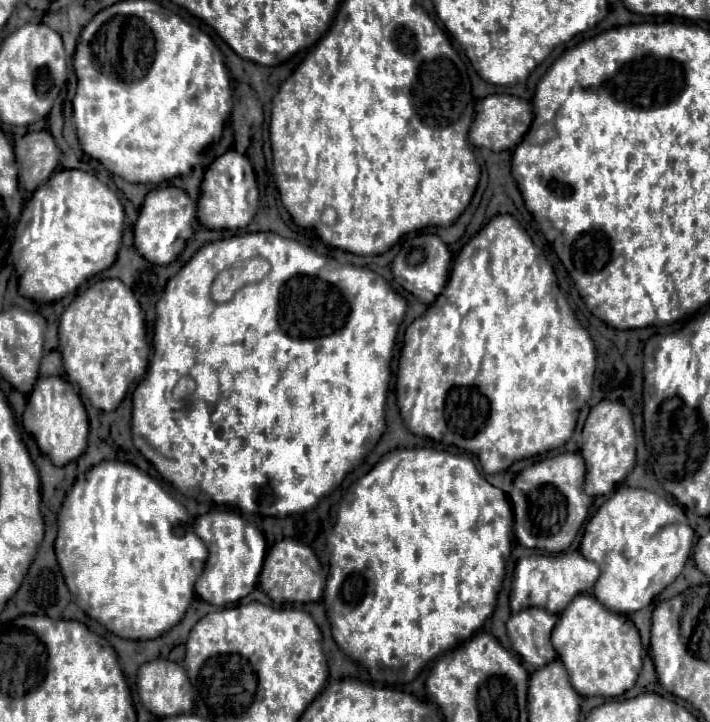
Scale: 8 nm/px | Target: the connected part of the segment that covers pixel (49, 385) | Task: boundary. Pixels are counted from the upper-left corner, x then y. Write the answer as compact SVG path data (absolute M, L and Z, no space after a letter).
M59 376L39 378L29 396L29 404L23 412L23 426L35 438L39 450L49 456L55 466L65 466L77 460L87 446L89 420L85 408L81 404L79 394L71 388L71 384Z

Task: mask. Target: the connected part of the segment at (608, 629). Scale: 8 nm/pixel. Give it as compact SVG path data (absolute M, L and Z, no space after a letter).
M577 594L559 614L553 628L553 646L565 664L573 688L581 696L621 696L637 682L643 668L641 640L635 624L617 612L609 612L595 596Z

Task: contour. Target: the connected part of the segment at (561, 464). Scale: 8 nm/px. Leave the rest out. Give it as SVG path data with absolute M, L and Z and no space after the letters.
M559 454L555 458L545 458L525 468L515 478L515 488L509 494L515 512L515 534L521 544L529 548L539 548L547 552L565 550L575 534L579 532L581 524L589 514L591 498L583 490L583 476L585 476L585 462L579 454Z

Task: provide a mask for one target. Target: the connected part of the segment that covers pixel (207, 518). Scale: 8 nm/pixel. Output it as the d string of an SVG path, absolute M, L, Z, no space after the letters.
M215 510L199 516L194 530L209 550L209 560L205 564L205 572L195 584L195 592L215 606L227 606L245 598L255 588L262 570L266 554L263 533L239 514L226 510Z

